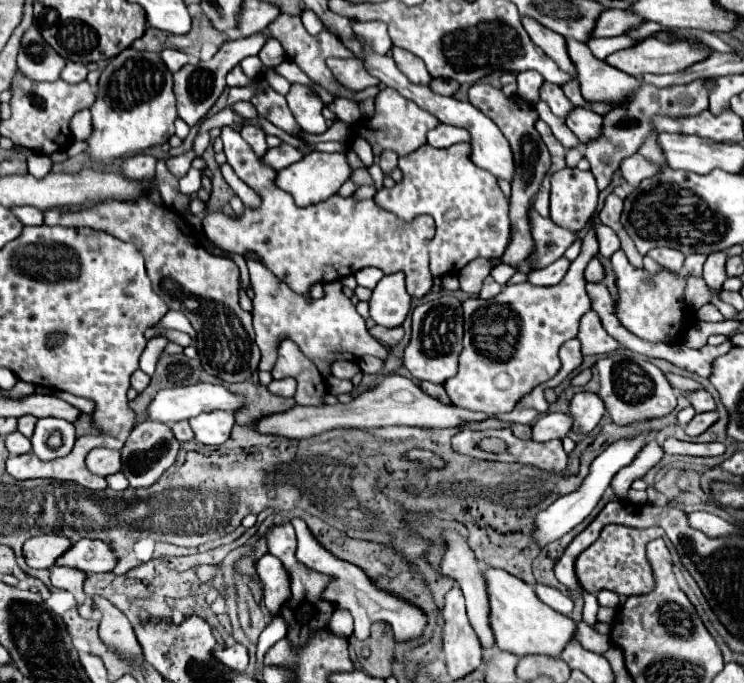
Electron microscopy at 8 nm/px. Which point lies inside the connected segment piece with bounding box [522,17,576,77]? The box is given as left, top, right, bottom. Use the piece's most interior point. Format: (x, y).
(554, 45)

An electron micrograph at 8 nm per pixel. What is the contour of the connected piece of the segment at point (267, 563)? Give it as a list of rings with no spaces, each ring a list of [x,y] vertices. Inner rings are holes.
[[[266,553],[256,561],[256,575],[262,581],[264,589],[264,605],[272,614],[279,612],[282,603],[291,597],[290,579],[286,575],[286,569],[282,561],[278,561],[274,555]]]

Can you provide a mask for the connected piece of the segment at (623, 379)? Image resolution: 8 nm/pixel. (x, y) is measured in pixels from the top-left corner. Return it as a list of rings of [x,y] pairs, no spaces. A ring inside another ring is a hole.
[[[614,353],[596,363],[600,373],[598,397],[608,405],[608,415],[616,425],[626,427],[638,421],[666,417],[676,409],[676,393],[664,373],[638,353]]]

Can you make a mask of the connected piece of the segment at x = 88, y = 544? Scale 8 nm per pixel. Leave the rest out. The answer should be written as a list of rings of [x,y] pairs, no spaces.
[[[82,539],[72,545],[58,561],[58,565],[70,565],[86,573],[108,573],[116,567],[118,557],[114,549],[100,539]]]

